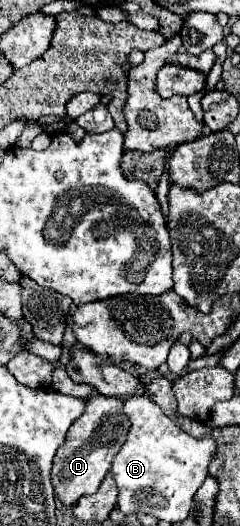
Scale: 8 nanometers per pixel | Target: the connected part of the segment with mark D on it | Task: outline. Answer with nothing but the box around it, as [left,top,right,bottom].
[52,395,130,507]

